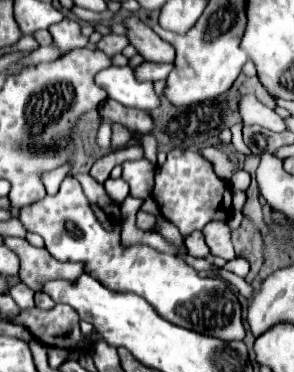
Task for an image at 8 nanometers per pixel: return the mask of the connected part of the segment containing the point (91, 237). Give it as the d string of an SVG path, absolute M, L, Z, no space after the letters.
M64 178L60 190L54 196L46 196L36 204L24 206L20 210L20 220L28 232L36 232L44 238L46 250L56 260L80 262L84 264L86 274L94 276L106 288L142 296L164 320L226 342L244 338L240 302L234 292L228 290L222 278L202 278L182 258L162 254L146 244L124 246L120 240L120 228L114 226L114 230L108 232L94 216L76 178Z

